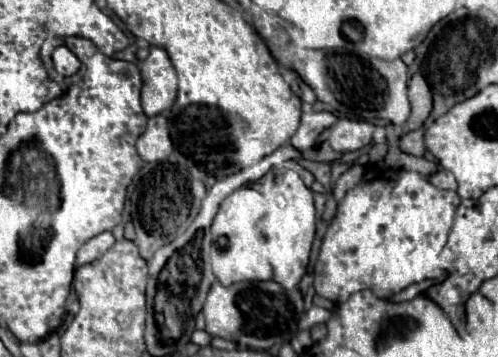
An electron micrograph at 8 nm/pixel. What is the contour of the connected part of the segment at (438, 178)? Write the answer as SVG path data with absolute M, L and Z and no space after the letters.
M439 170L433 176L429 176L429 182L437 188L443 188L443 190L457 190L455 176L451 172L445 172L445 170Z

